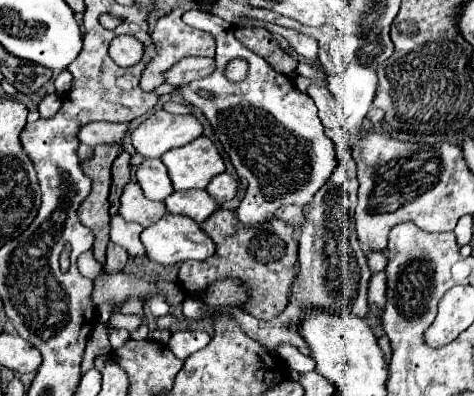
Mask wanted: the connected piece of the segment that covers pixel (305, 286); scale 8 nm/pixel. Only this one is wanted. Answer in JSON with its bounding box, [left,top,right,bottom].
[226,86,372,358]

